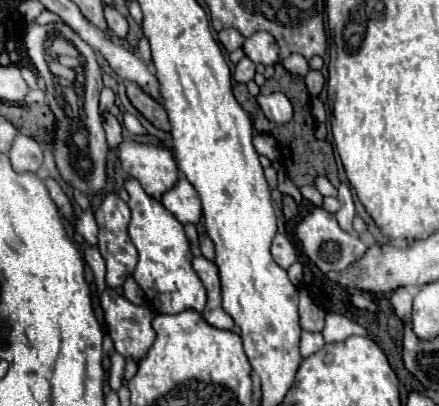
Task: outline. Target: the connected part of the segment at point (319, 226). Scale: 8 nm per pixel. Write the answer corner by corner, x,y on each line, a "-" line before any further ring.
314,208
306,218
302,218
296,226
296,236
302,244
304,254
322,270
322,272
344,272
350,264
354,264
358,258
362,258
368,250
368,244
364,244
360,238
344,232
338,222
336,216
326,212
324,208

